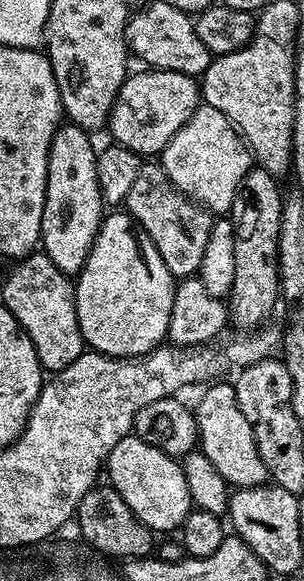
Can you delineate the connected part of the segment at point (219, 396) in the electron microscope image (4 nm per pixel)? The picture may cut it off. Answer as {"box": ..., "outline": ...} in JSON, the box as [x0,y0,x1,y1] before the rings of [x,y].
{"box":[195,380,270,490],"outline":[[[222,380],[206,385],[201,399],[195,405],[197,416],[197,436],[199,448],[215,464],[219,476],[229,483],[230,487],[246,490],[252,486],[263,486],[270,481],[267,464],[263,464],[263,456],[259,456],[259,448],[255,444],[255,432],[251,424],[247,424],[247,416],[237,407],[236,385],[229,386]]]}

